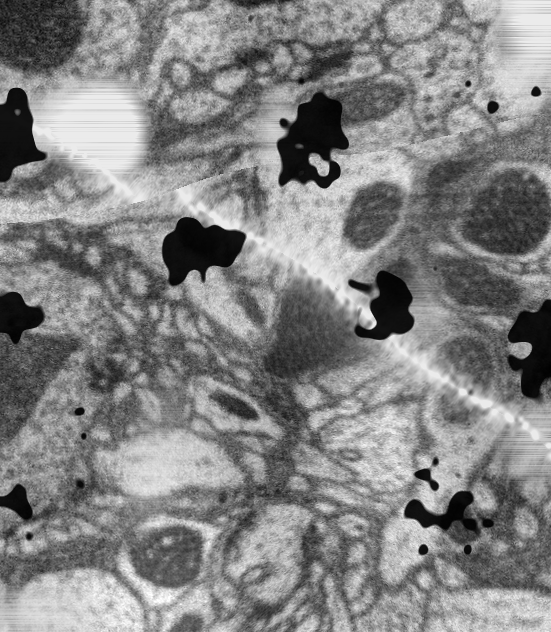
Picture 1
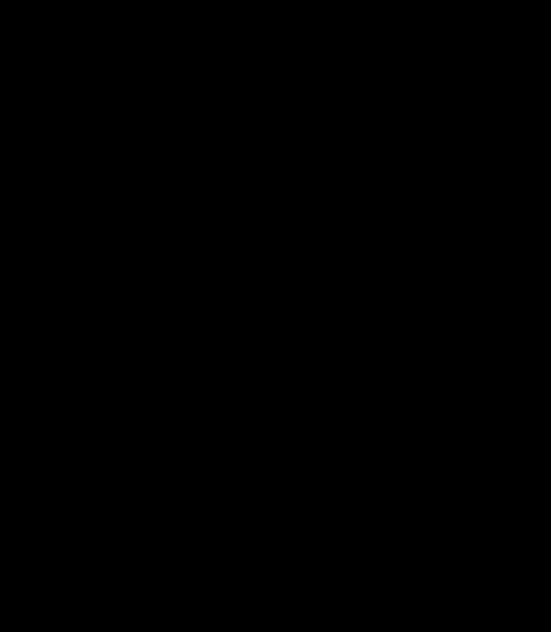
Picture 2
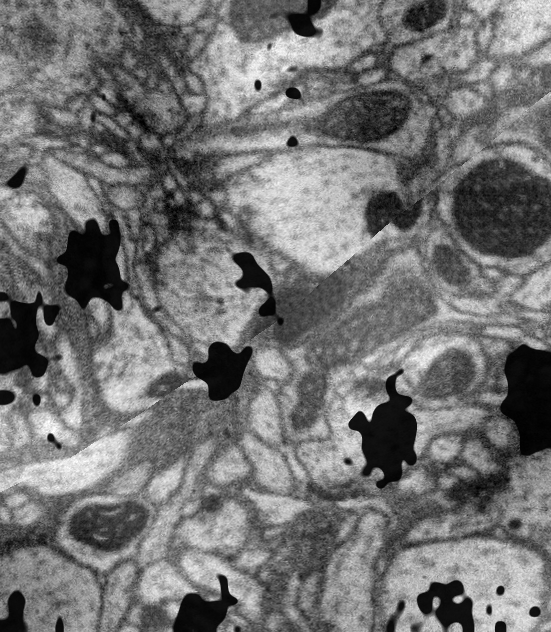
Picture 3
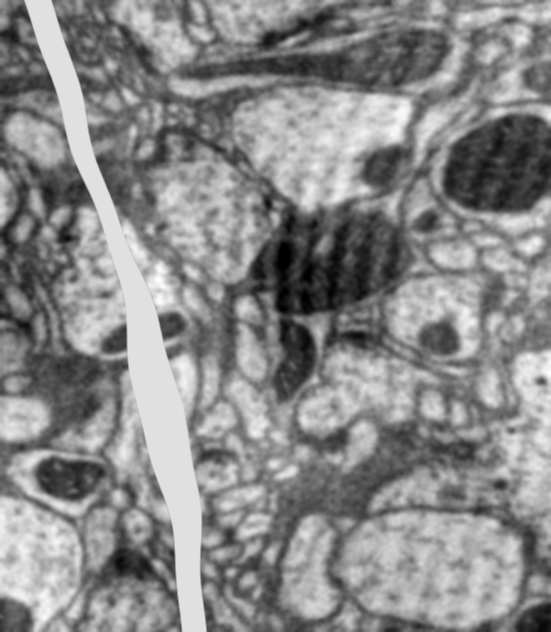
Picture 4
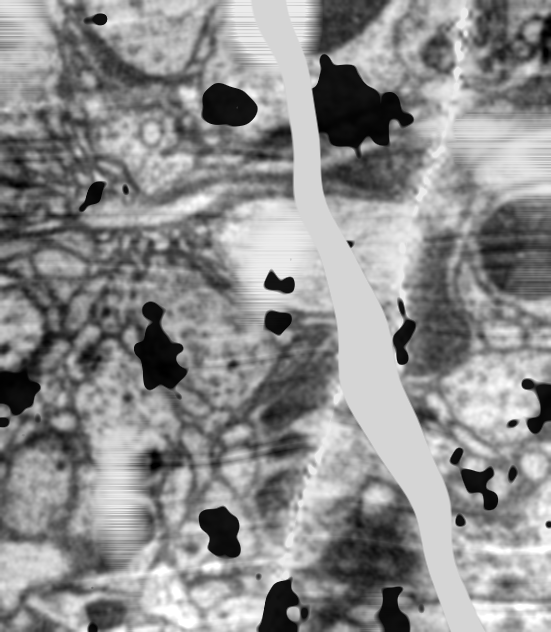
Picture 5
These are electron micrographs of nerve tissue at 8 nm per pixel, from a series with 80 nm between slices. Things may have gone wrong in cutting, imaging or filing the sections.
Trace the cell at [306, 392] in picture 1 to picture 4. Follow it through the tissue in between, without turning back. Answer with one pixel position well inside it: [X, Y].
[249, 308]

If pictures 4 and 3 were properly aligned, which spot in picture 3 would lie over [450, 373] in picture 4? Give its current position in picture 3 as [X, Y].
[457, 405]

